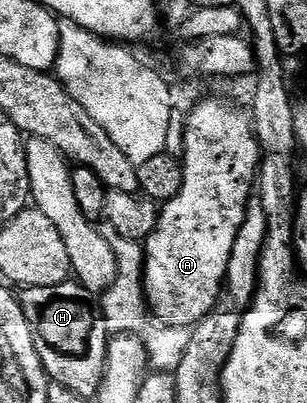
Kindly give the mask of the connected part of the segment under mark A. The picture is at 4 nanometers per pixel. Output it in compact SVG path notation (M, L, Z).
M203 99L188 114L183 128L183 154L181 162L183 164L183 180L181 181L181 193L173 197L169 202L162 204L159 220L153 229L153 233L145 241L145 258L143 261L143 293L147 296L147 306L158 322L169 327L189 327L212 314L216 310L215 302L221 299L221 292L225 287L227 277L227 266L229 265L229 253L233 253L233 241L237 241L237 229L241 229L241 221L247 212L247 205L253 195L253 184L257 179L259 161L261 158L261 148L259 138L255 135L255 124L252 116L247 115L235 103L230 103L227 99Z

